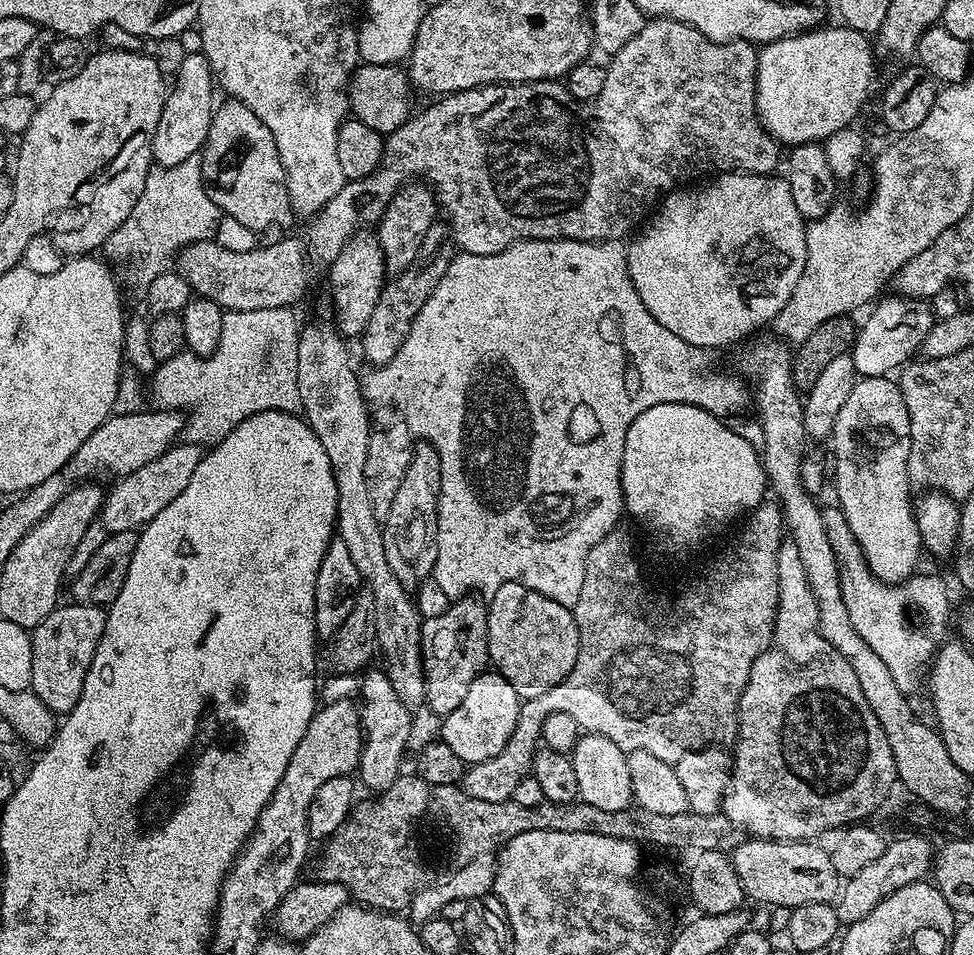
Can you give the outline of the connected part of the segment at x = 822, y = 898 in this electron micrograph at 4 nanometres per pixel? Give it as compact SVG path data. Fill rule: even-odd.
M744 838L730 852L734 866L734 874L738 874L738 882L742 882L742 890L749 901L757 900L765 906L797 908L810 902L823 904L835 901L842 887L842 878L834 870L831 851L827 847L819 848L816 842L802 840L762 840L759 838Z

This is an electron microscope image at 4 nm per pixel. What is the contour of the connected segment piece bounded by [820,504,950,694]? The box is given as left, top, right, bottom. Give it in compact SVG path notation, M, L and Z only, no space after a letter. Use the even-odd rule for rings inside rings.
M823 505L821 507L822 524L826 529L826 538L829 539L830 548L834 551L835 562L839 570L839 584L842 586L843 600L846 602L847 610L850 613L850 620L854 630L862 635L863 640L880 658L885 662L891 677L897 683L900 692L912 694L918 684L918 674L935 657L940 644L945 641L946 628L950 622L950 594L945 580L934 574L923 574L917 572L899 585L882 583L879 578L870 570L865 558L865 552L850 530L846 522L845 514L839 505ZM906 606L920 612L920 625L917 628L908 620Z

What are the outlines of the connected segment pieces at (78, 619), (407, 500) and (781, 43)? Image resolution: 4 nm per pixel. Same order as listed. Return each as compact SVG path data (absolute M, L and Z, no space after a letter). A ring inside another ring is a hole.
M61 603L53 612L46 614L46 618L42 618L38 627L30 632L34 658L30 690L55 714L67 714L78 706L90 662L94 662L94 654L106 626L106 612L101 605L67 603Z
M427 442L415 446L417 448L410 452L406 474L402 474L402 482L398 485L398 494L394 494L390 510L382 517L386 562L390 562L390 570L394 570L398 582L409 590L419 588L423 580L431 577L438 558L438 502L442 486L438 450Z
M847 26L817 27L763 45L756 58L756 113L762 126L784 146L815 144L828 139L834 130L842 130L864 108L872 92L878 57L867 35Z

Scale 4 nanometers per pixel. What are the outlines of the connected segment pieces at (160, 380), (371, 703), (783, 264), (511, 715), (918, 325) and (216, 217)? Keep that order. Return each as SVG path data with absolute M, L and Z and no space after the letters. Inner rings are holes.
M271 308L270 310L246 310L245 312L225 312L222 318L222 338L214 350L214 354L203 357L195 352L179 352L174 358L161 360L155 365L156 373L152 376L152 400L157 409L170 412L186 411L184 421L183 439L189 444L199 444L201 446L211 446L222 442L238 422L242 422L250 414L255 412L265 412L266 410L278 410L279 412L295 413L300 408L300 395L298 394L298 342L300 341L300 328L296 324L295 311L292 308Z
M368 670L358 680L358 707L360 709L360 762L358 777L372 794L381 794L402 775L400 763L404 760L404 751L408 748L408 739L412 736L412 716L409 705L394 694L390 678L383 670Z
M722 172L709 180L709 184L696 182L693 188L680 186L668 193L655 209L656 217L654 212L639 229L640 236L633 235L632 245L626 248L628 273L642 306L670 334L678 334L682 342L705 350L747 341L761 331L763 324L771 325L782 306L790 302L790 294L794 294L794 286L802 278L802 266L806 266L806 222L798 214L798 206L794 206L794 194L790 194L783 175Z
M485 670L470 682L470 690L466 690L466 698L462 698L461 704L439 721L439 739L444 740L458 758L462 758L465 766L486 762L486 758L494 758L494 754L499 754L502 746L510 742L510 734L514 734L514 726L518 723L521 703L522 697L510 682L506 682L501 672Z
M900 298L897 301L889 316L887 306L877 303L871 309L873 312L865 318L864 324L862 320L859 325L856 340L850 345L857 377L888 376L892 374L892 371L895 373L903 369L906 361L915 357L923 349L926 334L930 334L932 325L937 321L936 315L932 313L931 303L927 299L913 300L911 298ZM888 344L896 356L888 356Z
M201 153L191 155L177 166L154 166L148 172L146 186L126 220L106 238L101 253L112 264L122 262L128 270L123 283L139 296L163 272L175 271L180 249L196 241L215 239L223 216L219 206L206 194L201 178Z

